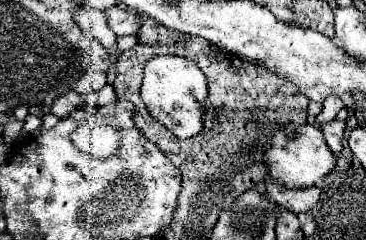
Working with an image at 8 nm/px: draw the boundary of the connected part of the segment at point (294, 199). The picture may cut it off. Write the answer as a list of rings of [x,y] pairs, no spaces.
[[[267,180],[267,198],[271,198],[273,202],[277,202],[279,206],[287,208],[293,214],[301,214],[301,212],[309,212],[317,200],[321,190],[317,186],[305,188],[305,190],[285,190],[277,184],[273,184],[271,180]]]

